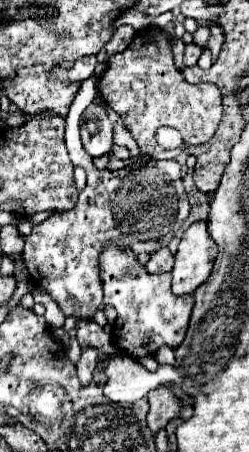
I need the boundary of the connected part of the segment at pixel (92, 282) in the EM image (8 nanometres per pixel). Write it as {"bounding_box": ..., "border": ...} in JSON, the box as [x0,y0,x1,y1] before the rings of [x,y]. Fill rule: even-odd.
{"bounding_box":[23,78,189,320],"border":[[[89,78],[81,84],[81,92],[75,96],[71,110],[67,114],[65,142],[75,166],[83,166],[87,172],[87,186],[79,194],[77,206],[69,212],[55,212],[45,222],[37,224],[31,236],[25,238],[23,260],[29,270],[33,284],[49,292],[65,316],[75,316],[77,320],[93,318],[95,310],[103,302],[101,280],[99,280],[99,254],[105,242],[119,242],[131,246],[135,254],[157,252],[167,246],[175,236],[177,228],[165,228],[189,216],[187,192],[181,182],[181,166],[175,160],[151,160],[141,168],[123,170],[97,170],[91,156],[85,152],[79,138],[79,118],[83,110],[97,96],[97,78]]]}

